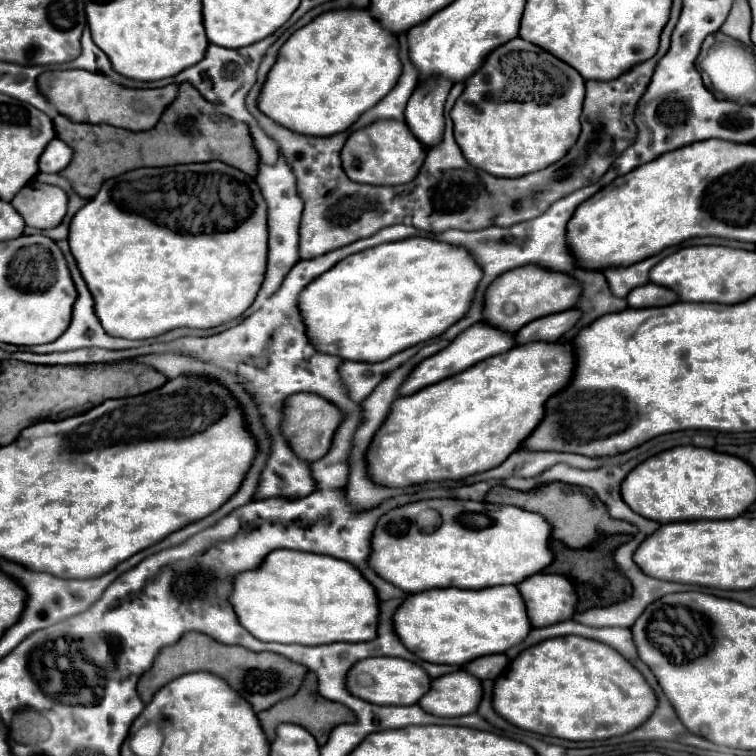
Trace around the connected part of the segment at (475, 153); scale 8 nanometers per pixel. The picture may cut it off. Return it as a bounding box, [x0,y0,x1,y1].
[449,38,585,178]

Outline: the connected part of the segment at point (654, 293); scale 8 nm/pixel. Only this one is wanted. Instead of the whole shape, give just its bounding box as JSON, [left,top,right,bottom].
[625,284,677,308]

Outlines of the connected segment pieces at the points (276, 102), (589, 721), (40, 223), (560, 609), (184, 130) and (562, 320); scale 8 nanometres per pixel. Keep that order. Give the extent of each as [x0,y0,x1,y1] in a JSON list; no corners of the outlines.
[[257,10,401,134],[493,636,657,740],[11,182,67,228],[517,574,577,628],[53,82,259,198],[515,310,579,346]]

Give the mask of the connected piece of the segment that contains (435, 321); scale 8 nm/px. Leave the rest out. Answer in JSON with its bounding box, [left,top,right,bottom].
[297,236,481,362]

